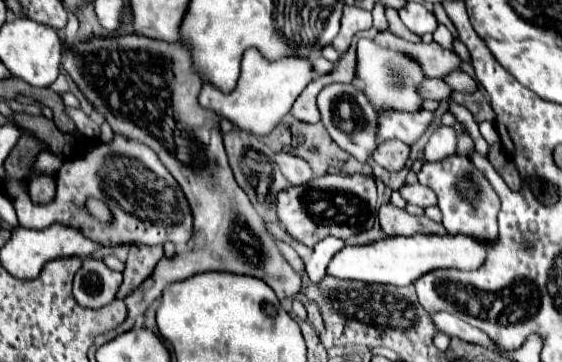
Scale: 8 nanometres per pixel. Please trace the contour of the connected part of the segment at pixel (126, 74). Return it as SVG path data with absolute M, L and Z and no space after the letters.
M139 35L91 39L87 43L75 43L73 49L63 49L63 67L93 107L105 115L115 133L141 141L157 153L183 189L193 213L193 247L191 241L187 241L181 253L175 253L171 259L163 257L151 277L123 299L129 317L115 333L133 329L137 317L159 299L169 283L205 271L259 277L279 299L299 293L301 277L285 261L273 235L233 177L219 131L221 117L197 103L203 79L193 67L191 49L187 45Z

